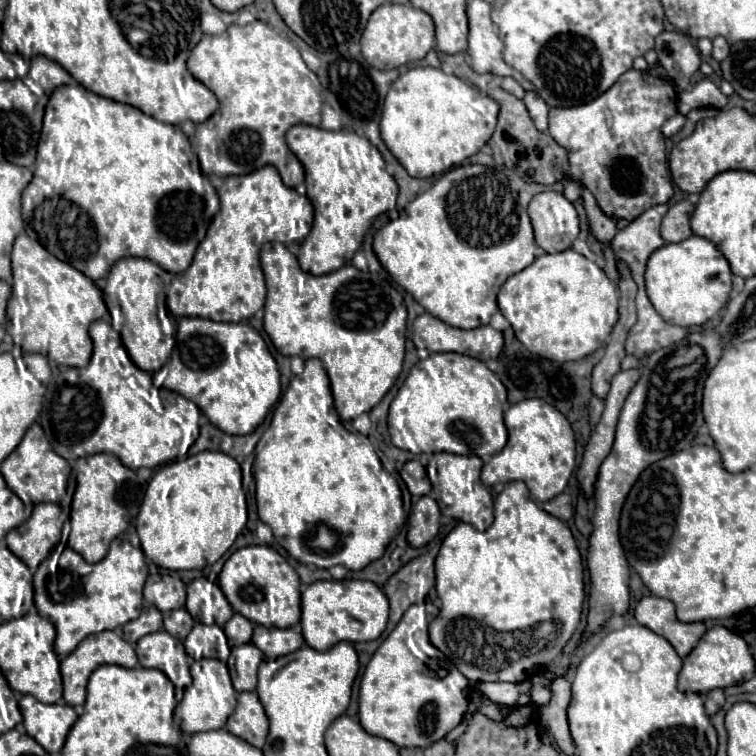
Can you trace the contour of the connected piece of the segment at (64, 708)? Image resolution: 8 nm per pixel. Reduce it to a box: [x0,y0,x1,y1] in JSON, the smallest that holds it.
[19,696,77,752]

